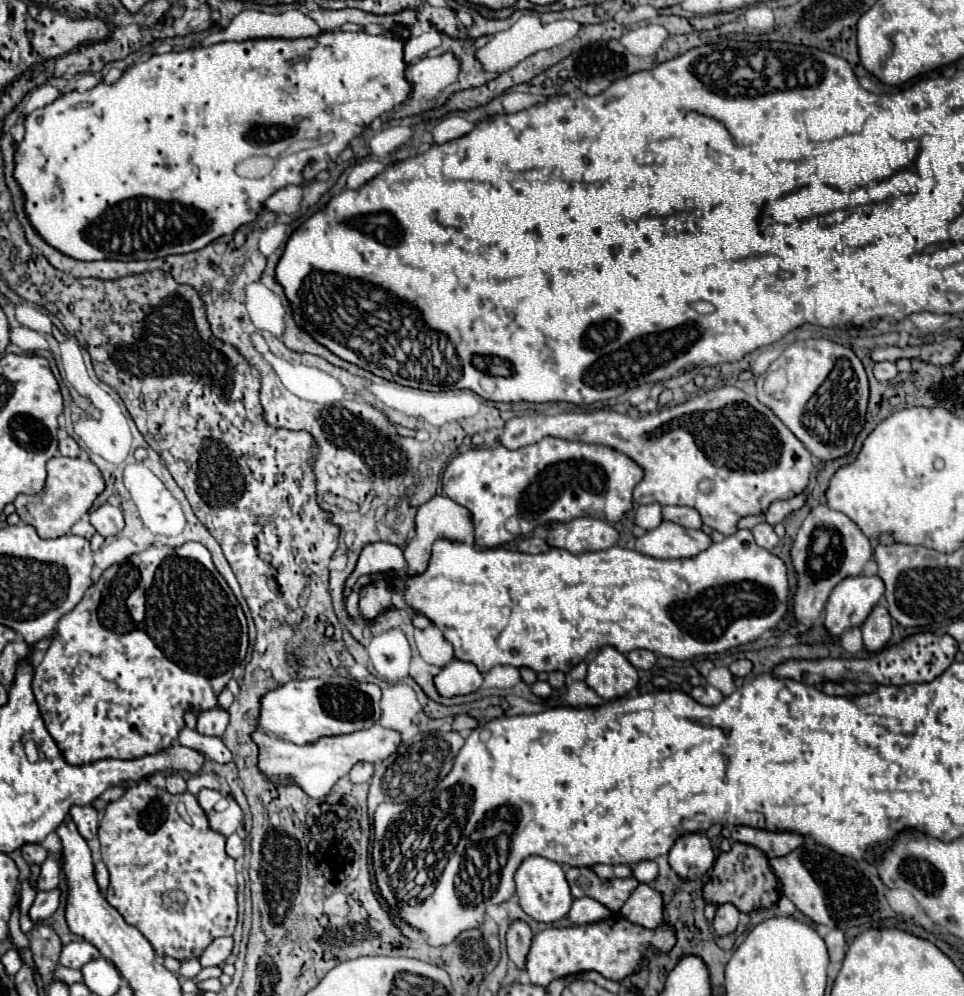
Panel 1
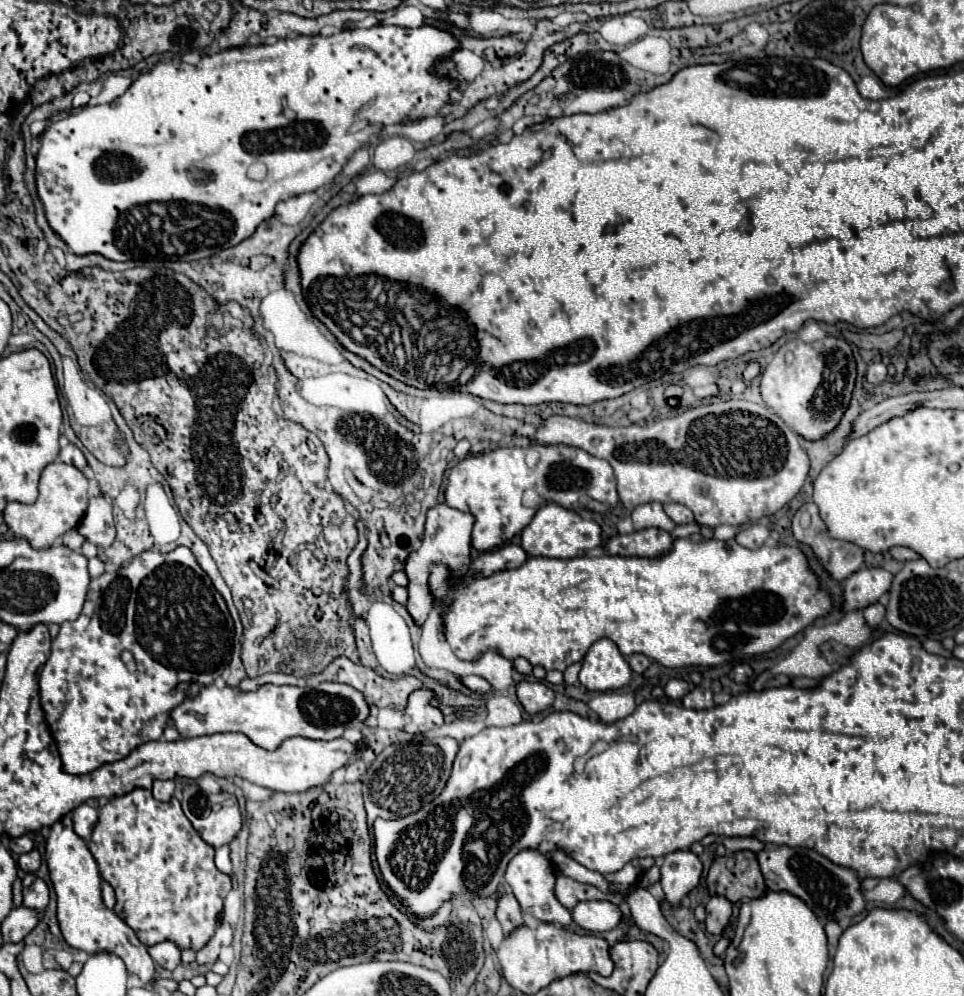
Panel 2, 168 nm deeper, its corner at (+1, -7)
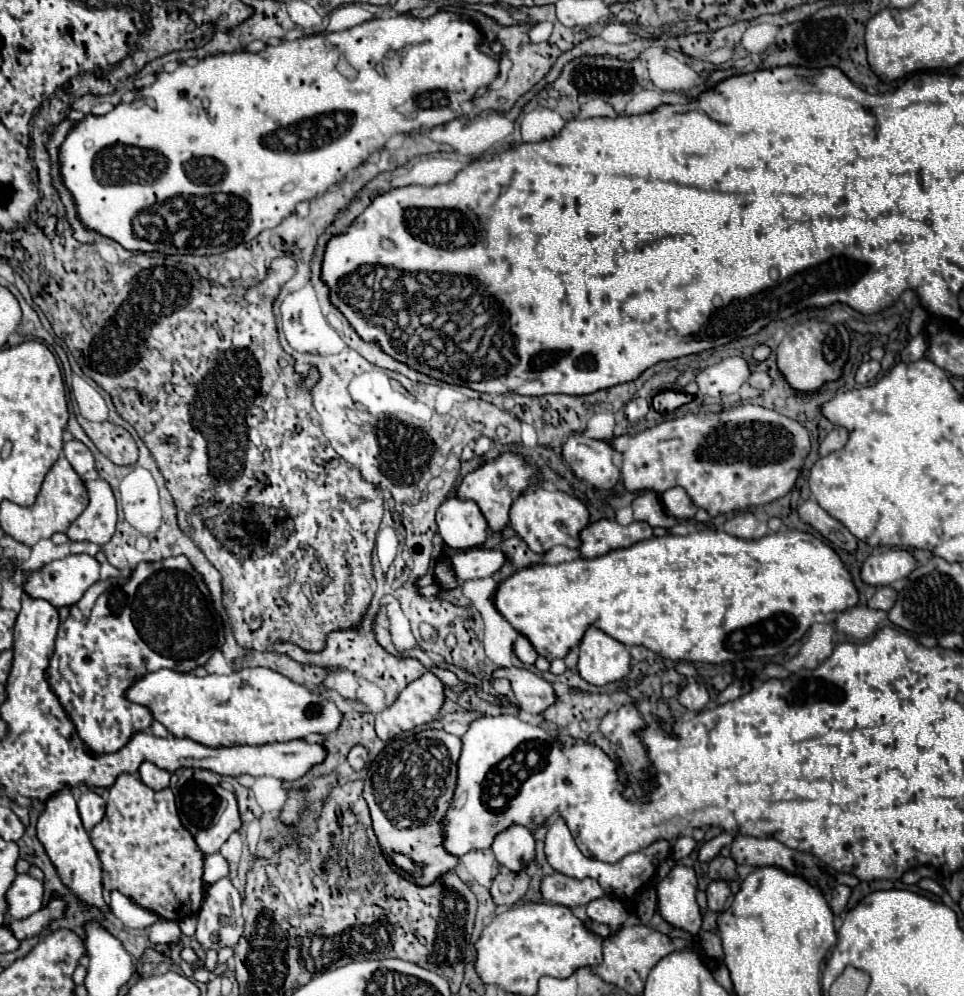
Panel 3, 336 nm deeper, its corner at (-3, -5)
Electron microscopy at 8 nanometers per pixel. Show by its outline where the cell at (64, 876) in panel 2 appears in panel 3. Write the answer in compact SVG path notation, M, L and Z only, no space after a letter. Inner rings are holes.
M62 791L58 797L50 799L36 827L38 827L38 839L44 845L50 861L54 863L62 883L86 905L86 909L98 909L102 913L108 913L110 907L104 901L100 859L98 859L96 849L90 843L86 829L82 827L82 819L78 815L74 795L70 791Z

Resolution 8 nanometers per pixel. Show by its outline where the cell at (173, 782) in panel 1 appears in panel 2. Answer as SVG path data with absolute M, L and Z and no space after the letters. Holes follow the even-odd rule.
M154 781L152 785L152 795L158 799L158 801L170 801L172 799L172 793L174 793L174 781Z

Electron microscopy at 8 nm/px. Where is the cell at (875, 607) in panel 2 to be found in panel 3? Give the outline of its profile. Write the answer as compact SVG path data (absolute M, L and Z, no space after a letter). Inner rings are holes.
M880 587L874 597L868 601L870 609L880 609L880 611L890 611L890 607L896 601L896 591L892 587Z

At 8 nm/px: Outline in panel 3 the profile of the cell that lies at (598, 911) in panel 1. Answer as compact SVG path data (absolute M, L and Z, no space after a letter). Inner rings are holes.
M600 897L594 899L586 905L586 913L592 921L596 923L604 923L612 929L618 929L626 923L626 919L630 917L630 909L618 901L618 899L610 899L610 897Z

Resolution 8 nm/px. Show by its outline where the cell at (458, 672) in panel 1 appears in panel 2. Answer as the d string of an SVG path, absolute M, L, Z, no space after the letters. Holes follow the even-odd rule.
M470 675L470 677L464 677L462 681L464 681L464 685L466 685L468 689L472 689L474 693L480 693L480 695L486 695L488 691L492 691L492 685L490 685L486 679L482 679L482 677Z

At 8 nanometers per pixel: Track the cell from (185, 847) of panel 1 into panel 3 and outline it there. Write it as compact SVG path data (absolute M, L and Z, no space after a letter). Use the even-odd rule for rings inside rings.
M120 775L110 787L104 819L90 833L102 861L104 889L120 891L142 909L166 921L196 915L206 899L206 853L182 825L172 789L154 791L134 775Z

